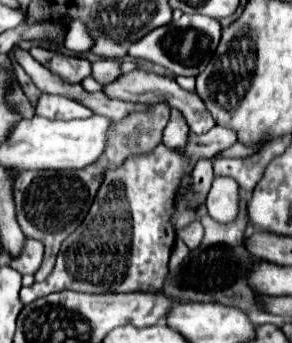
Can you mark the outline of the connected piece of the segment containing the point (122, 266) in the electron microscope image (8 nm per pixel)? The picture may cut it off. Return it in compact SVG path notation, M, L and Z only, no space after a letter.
M213 126L207 134L191 134L187 138L187 144L183 148L167 148L165 144L159 144L149 154L133 154L129 156L121 166L111 168L103 174L103 182L97 190L95 202L91 204L91 210L87 212L83 224L61 244L57 264L53 272L39 284L33 284L29 288L21 288L21 300L23 304L35 302L37 298L43 298L51 292L59 290L77 290L77 292L157 292L163 286L163 280L167 276L167 262L169 254L175 246L177 234L171 224L171 216L175 212L175 192L183 180L185 174L193 170L197 160L201 158L213 158L217 152L229 148L237 142L235 132L229 128Z

